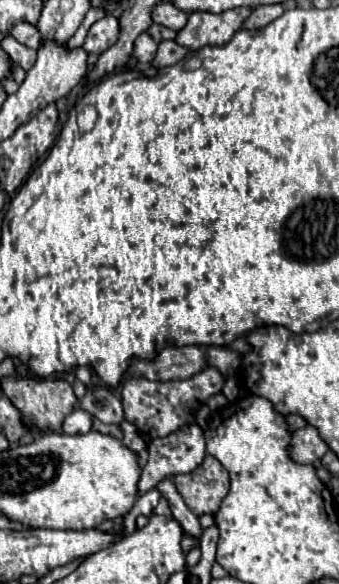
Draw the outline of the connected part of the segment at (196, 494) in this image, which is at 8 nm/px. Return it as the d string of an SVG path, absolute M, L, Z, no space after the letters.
M207 455L205 461L187 475L175 477L177 491L183 491L185 505L197 515L215 515L221 501L229 493L229 473L223 469L223 465Z

